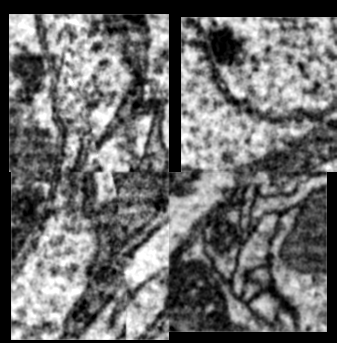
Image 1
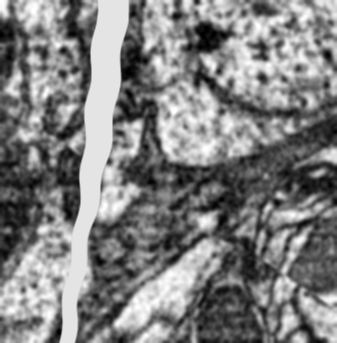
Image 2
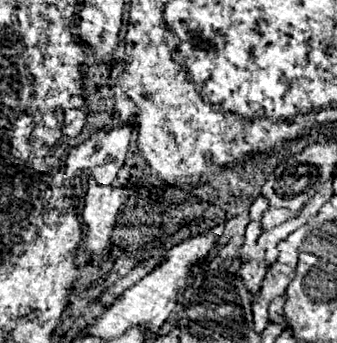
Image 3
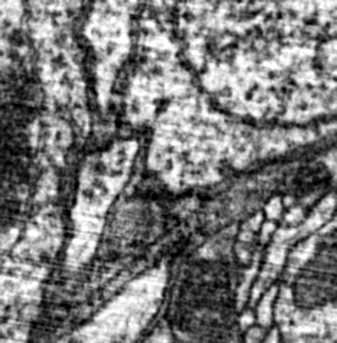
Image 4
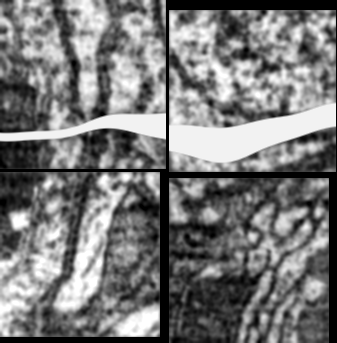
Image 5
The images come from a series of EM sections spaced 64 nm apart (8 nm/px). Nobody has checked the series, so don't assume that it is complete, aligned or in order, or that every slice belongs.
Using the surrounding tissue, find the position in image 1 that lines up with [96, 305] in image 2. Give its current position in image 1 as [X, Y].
[89, 305]

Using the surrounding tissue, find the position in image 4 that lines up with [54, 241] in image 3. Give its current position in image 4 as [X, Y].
[43, 238]

